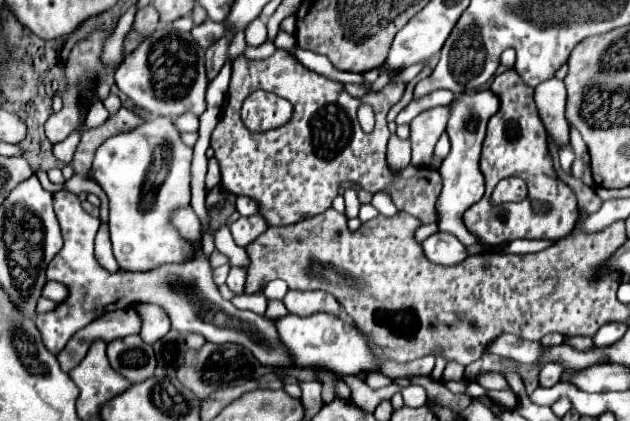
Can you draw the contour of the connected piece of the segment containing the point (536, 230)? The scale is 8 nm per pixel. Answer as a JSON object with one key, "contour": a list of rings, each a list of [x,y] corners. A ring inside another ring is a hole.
{"contour":[[[508,69],[502,75],[494,77],[492,91],[498,93],[500,97],[500,109],[492,117],[492,131],[486,133],[482,147],[479,167],[482,169],[482,175],[486,177],[486,193],[478,203],[474,203],[468,211],[464,211],[462,215],[464,225],[472,233],[476,233],[482,239],[482,243],[488,243],[492,247],[510,243],[514,239],[562,239],[574,229],[580,211],[572,189],[564,181],[560,181],[554,173],[552,157],[548,153],[548,143],[546,143],[546,129],[540,121],[534,103],[534,89],[528,87],[514,69]],[[512,175],[520,177],[528,185],[528,195],[530,195],[528,201],[502,203],[494,207],[490,203],[494,187],[498,185],[498,181]],[[532,201],[546,203],[548,211],[536,213],[532,209]]]}

